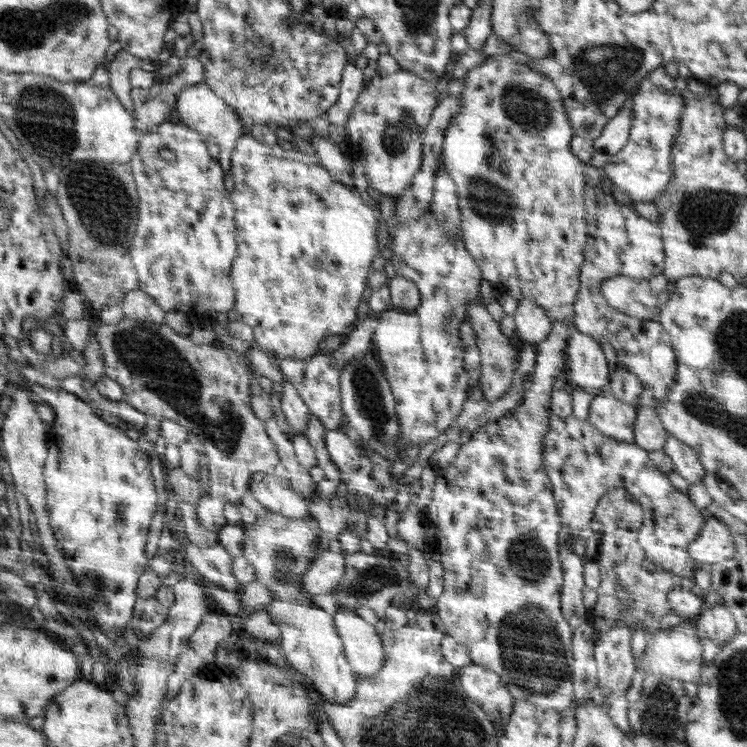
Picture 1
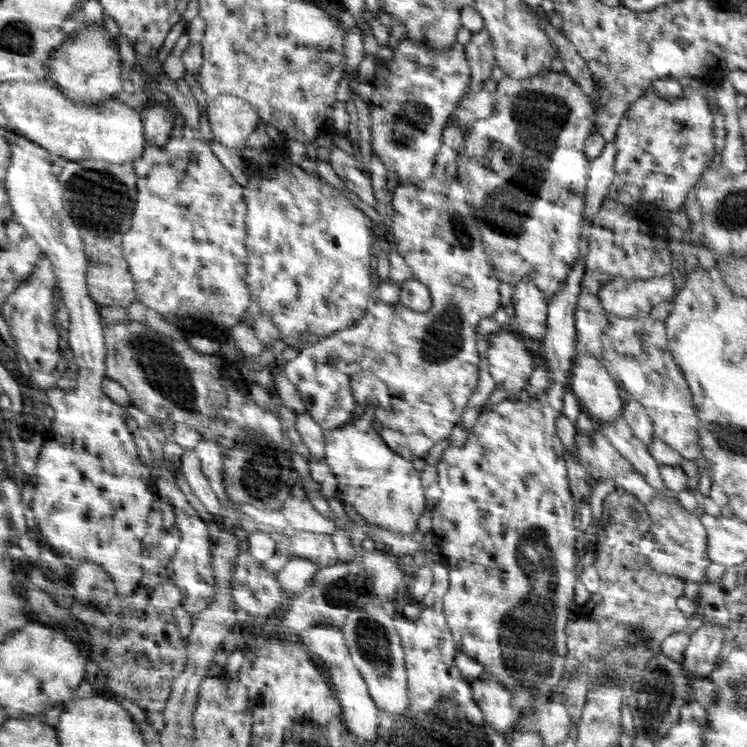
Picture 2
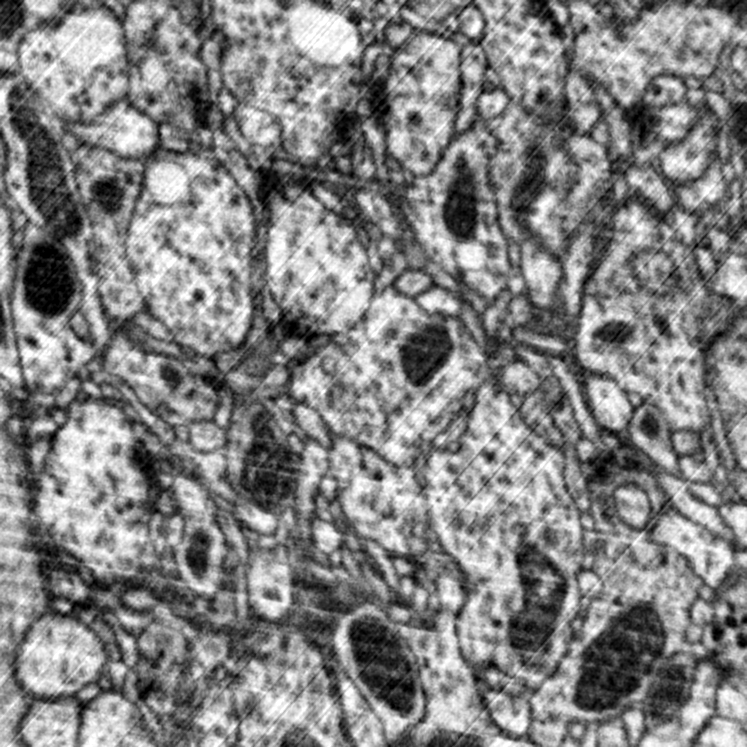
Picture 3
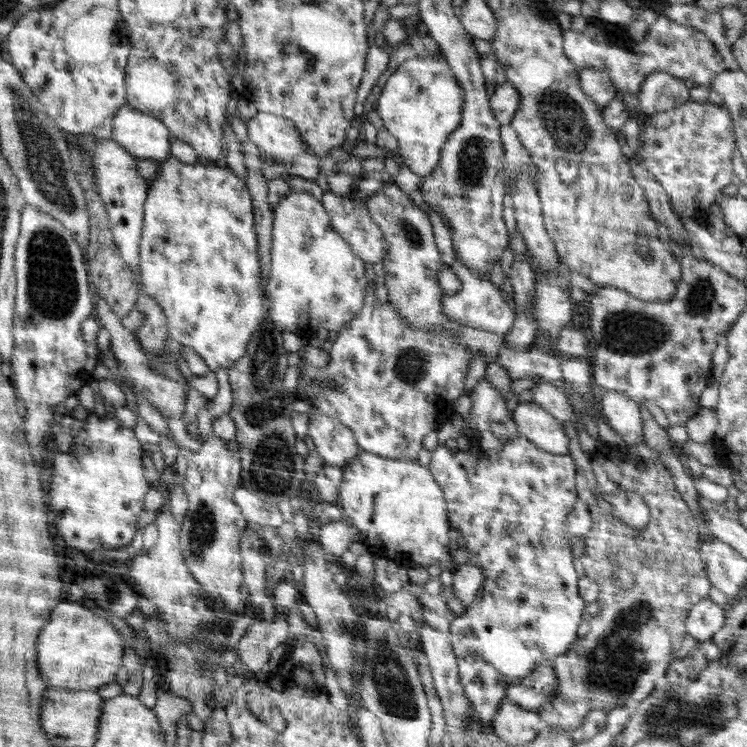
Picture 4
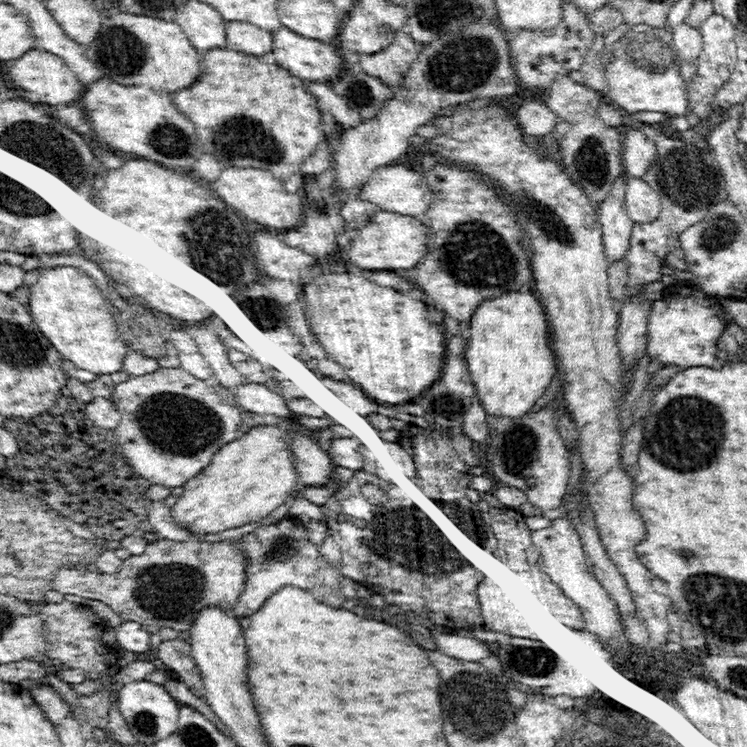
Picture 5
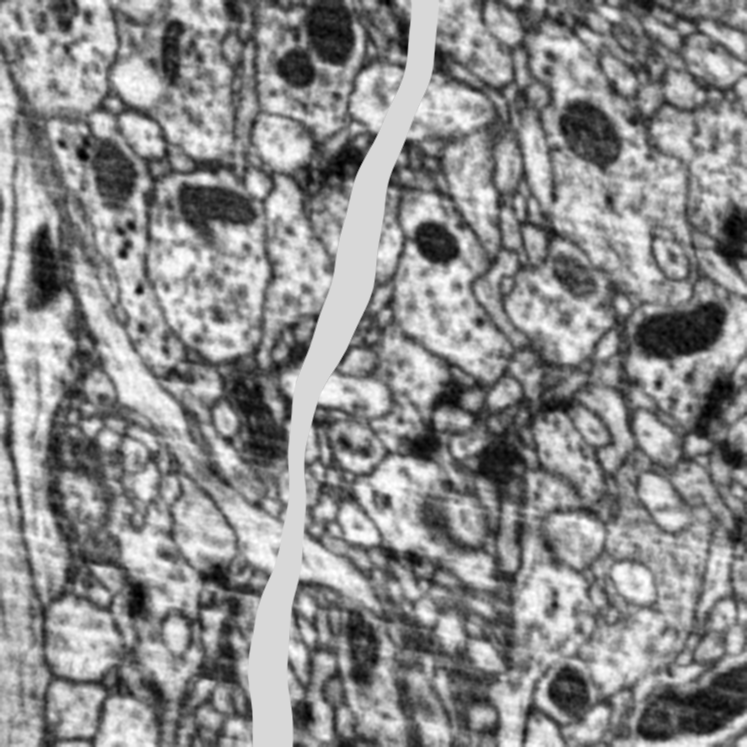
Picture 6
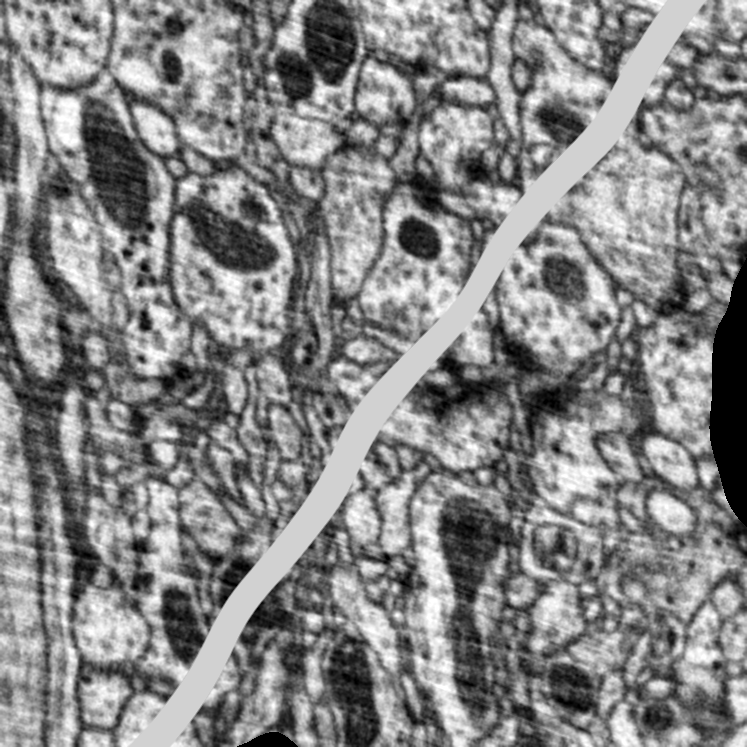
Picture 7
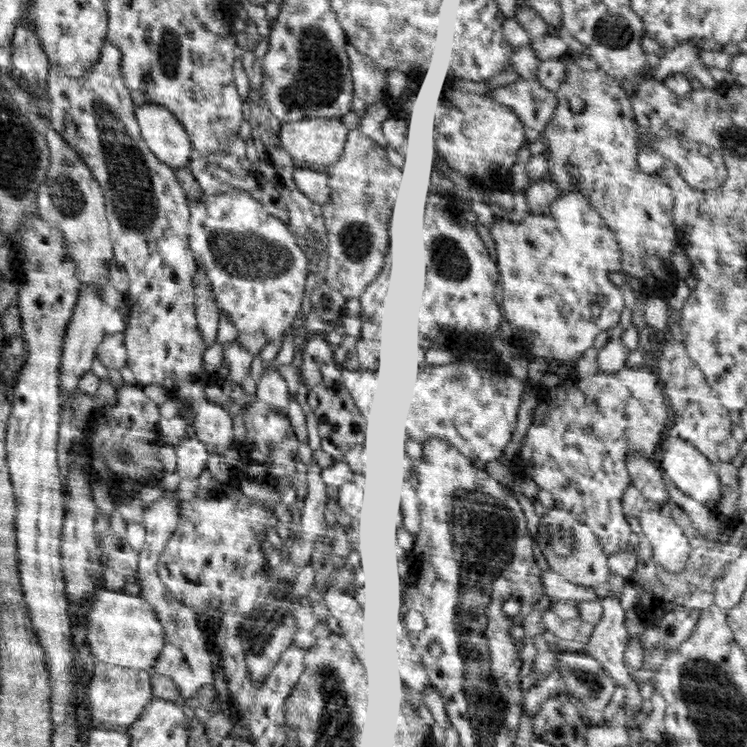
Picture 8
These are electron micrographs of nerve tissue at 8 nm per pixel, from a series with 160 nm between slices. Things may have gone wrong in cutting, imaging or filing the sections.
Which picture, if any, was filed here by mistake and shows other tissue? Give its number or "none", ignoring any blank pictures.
5

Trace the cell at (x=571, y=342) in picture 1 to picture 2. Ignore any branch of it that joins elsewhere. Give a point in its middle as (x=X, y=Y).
(x=595, y=389)

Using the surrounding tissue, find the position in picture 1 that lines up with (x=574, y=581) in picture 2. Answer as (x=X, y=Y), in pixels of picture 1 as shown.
(x=575, y=581)

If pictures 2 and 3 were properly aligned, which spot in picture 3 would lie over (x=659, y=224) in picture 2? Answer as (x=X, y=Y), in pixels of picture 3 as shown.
(x=663, y=225)

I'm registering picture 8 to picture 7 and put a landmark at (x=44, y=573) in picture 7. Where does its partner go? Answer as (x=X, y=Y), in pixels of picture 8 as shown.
(x=42, y=578)

